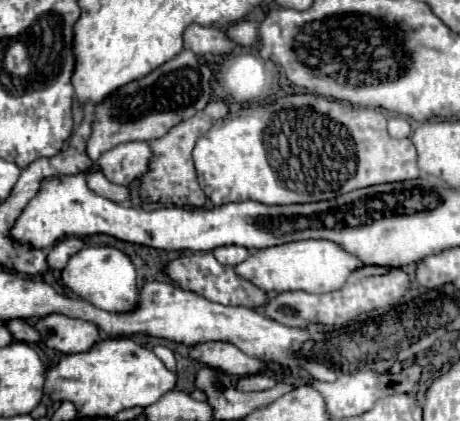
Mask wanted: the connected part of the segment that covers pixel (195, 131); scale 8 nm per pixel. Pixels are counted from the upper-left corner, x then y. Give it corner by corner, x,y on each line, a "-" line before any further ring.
214,100
196,116
174,126
166,136
150,142
154,160
150,164
150,170
140,178
142,180
140,190
144,200
174,204
174,206
202,206
206,202
206,196
202,194
202,188
198,184
198,174
192,160
192,148
196,146
196,140
204,136
204,132
208,132
208,128
212,128
212,124
216,124
216,120
222,120
224,116
228,116
228,106
222,100

